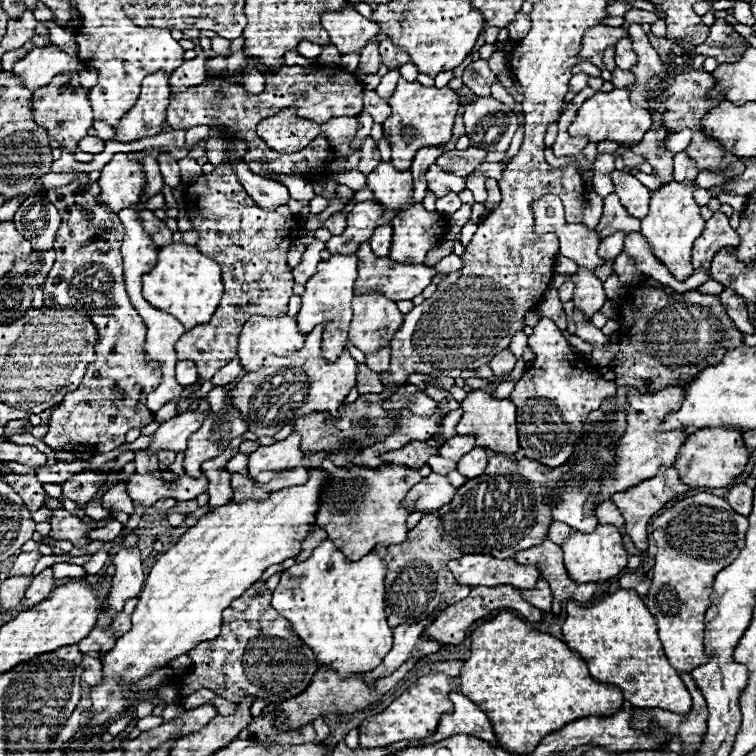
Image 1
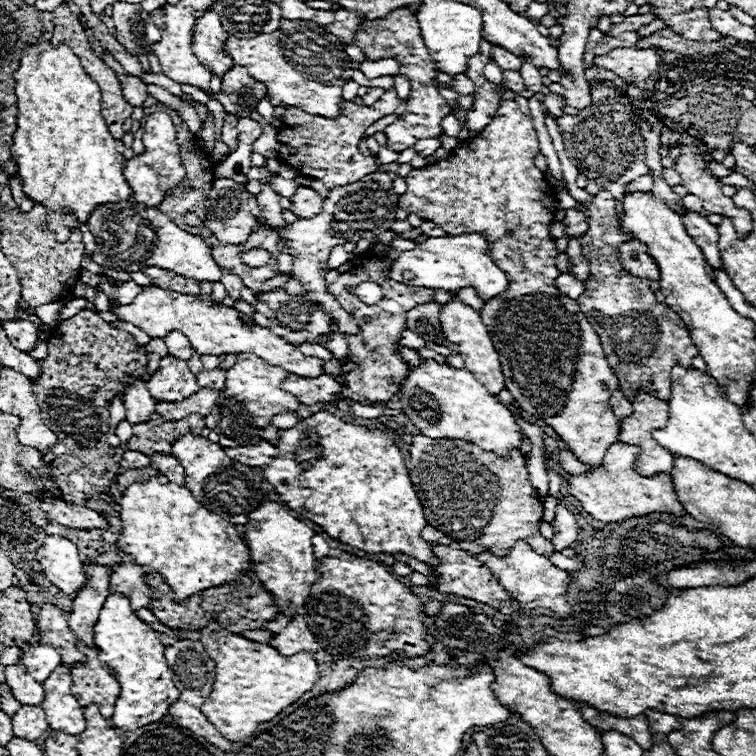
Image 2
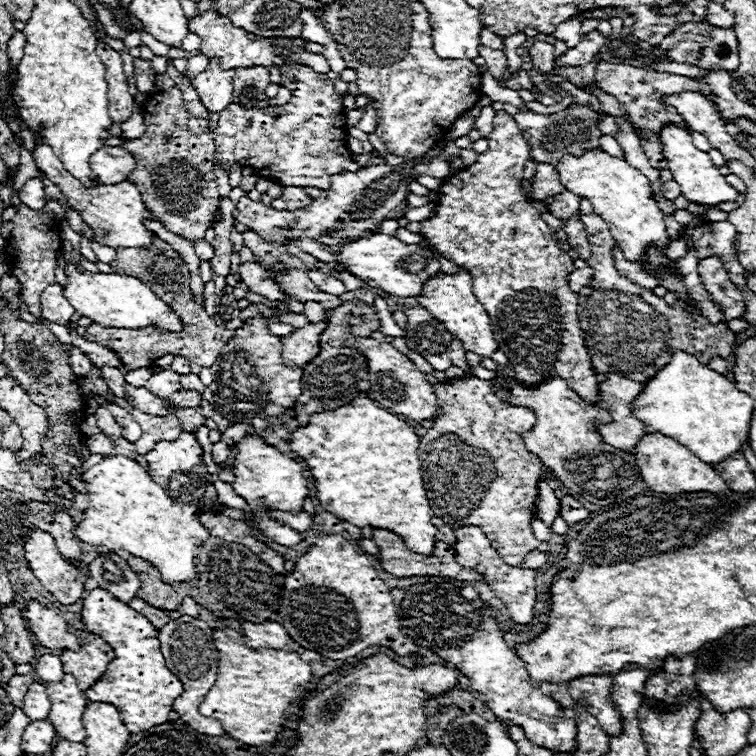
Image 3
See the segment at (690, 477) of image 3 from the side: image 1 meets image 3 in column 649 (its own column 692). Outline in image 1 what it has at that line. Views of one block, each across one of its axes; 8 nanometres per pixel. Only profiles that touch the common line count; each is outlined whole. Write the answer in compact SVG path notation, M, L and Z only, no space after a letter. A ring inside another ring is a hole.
M704 428L688 436L684 446L680 448L674 468L680 472L680 480L694 488L724 488L736 476L740 476L748 464L750 452L742 440L742 430L734 428Z

